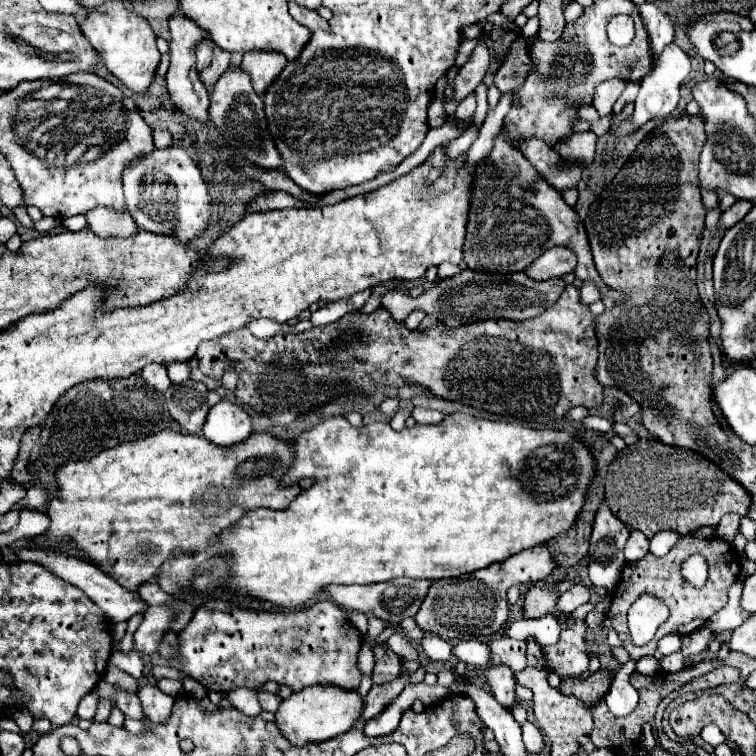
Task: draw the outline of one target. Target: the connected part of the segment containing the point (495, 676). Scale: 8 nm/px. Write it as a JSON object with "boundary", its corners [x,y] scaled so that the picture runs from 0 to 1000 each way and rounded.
{"boundary":[[[661,880],[661,882],[646,882],[646,885],[640,885],[640,893],[646,898],[648,914],[656,922],[656,927],[667,938],[677,940],[680,933],[685,930],[681,917],[683,898],[677,893],[677,888],[669,880]]]}

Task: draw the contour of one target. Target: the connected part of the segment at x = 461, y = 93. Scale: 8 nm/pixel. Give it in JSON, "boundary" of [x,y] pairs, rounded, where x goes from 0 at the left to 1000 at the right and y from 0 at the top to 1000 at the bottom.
{"boundary":[[[632,60],[622,78],[611,86],[603,107],[601,107],[601,131],[603,134],[611,134],[616,126],[622,126],[630,112],[638,110],[643,94],[646,94],[646,86],[648,86],[648,70],[646,70],[646,62],[643,60]]]}

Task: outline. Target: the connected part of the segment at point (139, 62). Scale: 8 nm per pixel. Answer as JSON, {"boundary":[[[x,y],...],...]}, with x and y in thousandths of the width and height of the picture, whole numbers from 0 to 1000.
{"boundary":[[[138,1],[116,15],[106,38],[122,62],[127,62],[146,97],[151,97],[175,123],[193,123],[212,83],[212,67],[206,62],[206,46],[190,22],[180,20],[169,4]]]}

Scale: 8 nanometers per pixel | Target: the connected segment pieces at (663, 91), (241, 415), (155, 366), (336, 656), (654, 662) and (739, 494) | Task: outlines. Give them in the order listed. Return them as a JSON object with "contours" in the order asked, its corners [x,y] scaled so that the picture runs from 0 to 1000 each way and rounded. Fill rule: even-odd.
{"contours":[[[[886,57],[873,70],[873,75],[862,83],[860,97],[849,104],[849,115],[847,115],[841,142],[839,142],[839,149],[836,149],[836,163],[852,165],[852,163],[857,163],[857,160],[869,155],[886,155],[889,147],[897,139],[897,131],[899,131],[899,110],[910,102],[910,97],[913,97],[910,73],[894,57]]],[[[294,528],[283,538],[278,538],[275,554],[267,565],[267,575],[286,589],[310,589],[323,583],[333,573],[333,557],[328,544],[307,533],[304,528]]],[[[198,480],[185,493],[188,493],[190,504],[198,512],[204,512],[206,517],[222,517],[222,512],[228,509],[228,504],[220,496],[220,483],[217,480]]],[[[278,792],[257,808],[257,816],[235,840],[235,845],[241,866],[238,885],[280,914],[302,917],[312,909],[339,911],[354,901],[381,906],[389,914],[410,906],[444,906],[450,911],[471,911],[479,898],[471,882],[479,843],[474,832],[460,821],[458,808],[444,803],[439,795],[421,795],[413,803],[394,808],[336,808],[315,803],[307,795]]],[[[852,869],[852,872],[847,872],[847,874],[841,877],[841,888],[847,888],[849,893],[868,893],[868,890],[876,888],[876,882],[873,882],[873,874],[870,874],[870,872],[865,872],[865,869]]],[[[849,581],[844,589],[831,589],[823,597],[817,597],[817,602],[804,618],[804,660],[802,663],[804,663],[807,676],[833,702],[844,700],[857,713],[862,713],[865,705],[878,702],[881,697],[902,708],[910,708],[929,697],[947,694],[960,679],[976,679],[984,684],[992,673],[989,649],[984,649],[984,644],[976,644],[976,639],[971,639],[971,634],[958,628],[944,612],[939,612],[937,607],[931,607],[929,602],[918,597],[878,589],[870,581]]]]}

